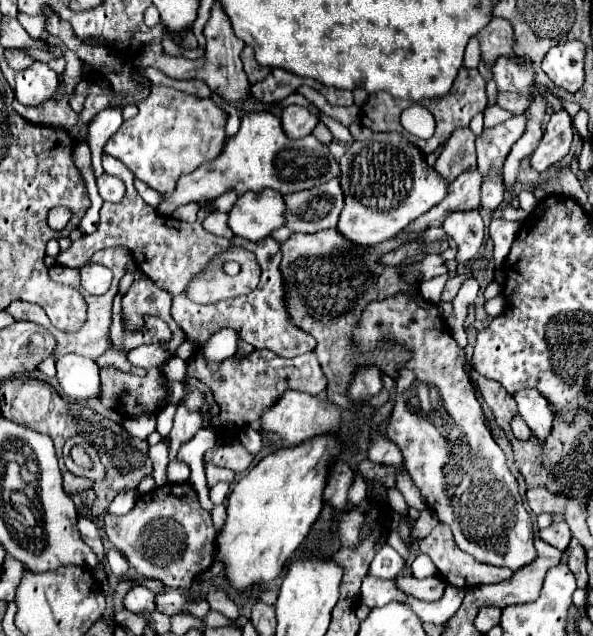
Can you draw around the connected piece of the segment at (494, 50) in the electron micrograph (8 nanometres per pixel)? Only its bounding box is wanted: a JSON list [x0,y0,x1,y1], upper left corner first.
[476,18,515,66]

